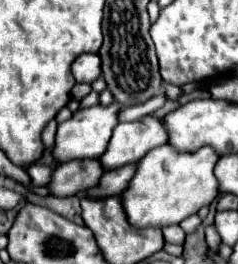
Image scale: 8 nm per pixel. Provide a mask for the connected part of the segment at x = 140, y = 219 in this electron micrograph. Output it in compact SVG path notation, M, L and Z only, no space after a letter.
M163 145L149 151L137 163L135 179L131 179L129 189L121 195L129 223L137 229L179 225L201 207L211 205L221 195L219 181L213 173L217 161L219 155L211 147L201 147L195 153L181 153L171 145Z

